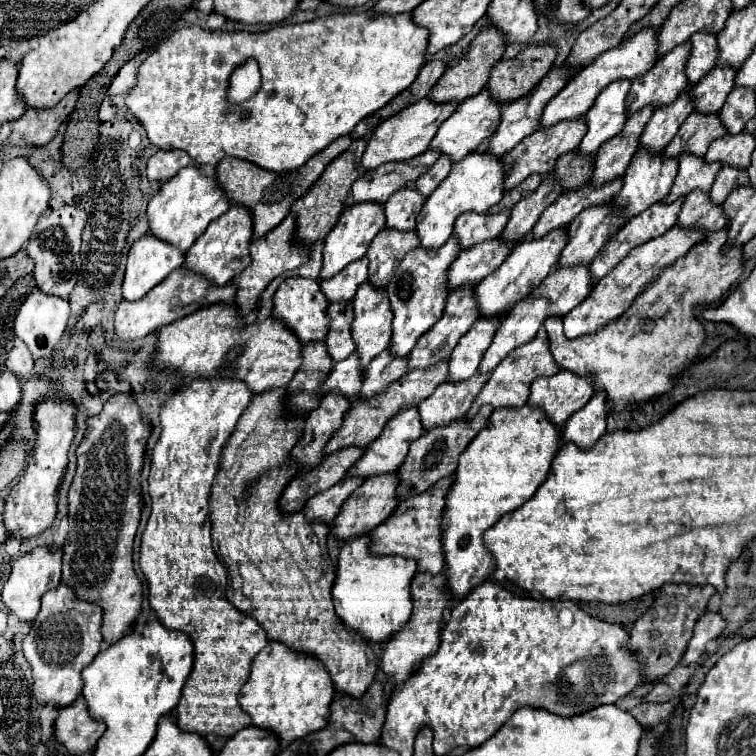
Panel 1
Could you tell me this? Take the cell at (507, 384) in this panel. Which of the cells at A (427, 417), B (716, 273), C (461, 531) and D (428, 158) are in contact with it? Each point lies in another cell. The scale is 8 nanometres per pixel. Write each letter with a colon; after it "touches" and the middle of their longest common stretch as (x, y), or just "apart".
A: touches (476, 396)
B: touches (549, 348)
C: touches (510, 408)
D: apart

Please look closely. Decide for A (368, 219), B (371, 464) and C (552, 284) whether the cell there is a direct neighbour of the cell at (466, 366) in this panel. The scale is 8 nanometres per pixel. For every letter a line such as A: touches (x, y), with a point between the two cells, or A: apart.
A: apart
B: apart
C: touches (488, 346)

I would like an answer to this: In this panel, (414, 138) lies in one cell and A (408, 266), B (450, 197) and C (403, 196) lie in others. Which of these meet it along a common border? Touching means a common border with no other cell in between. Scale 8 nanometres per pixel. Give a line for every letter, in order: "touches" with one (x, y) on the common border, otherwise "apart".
A: apart
B: apart
C: apart

